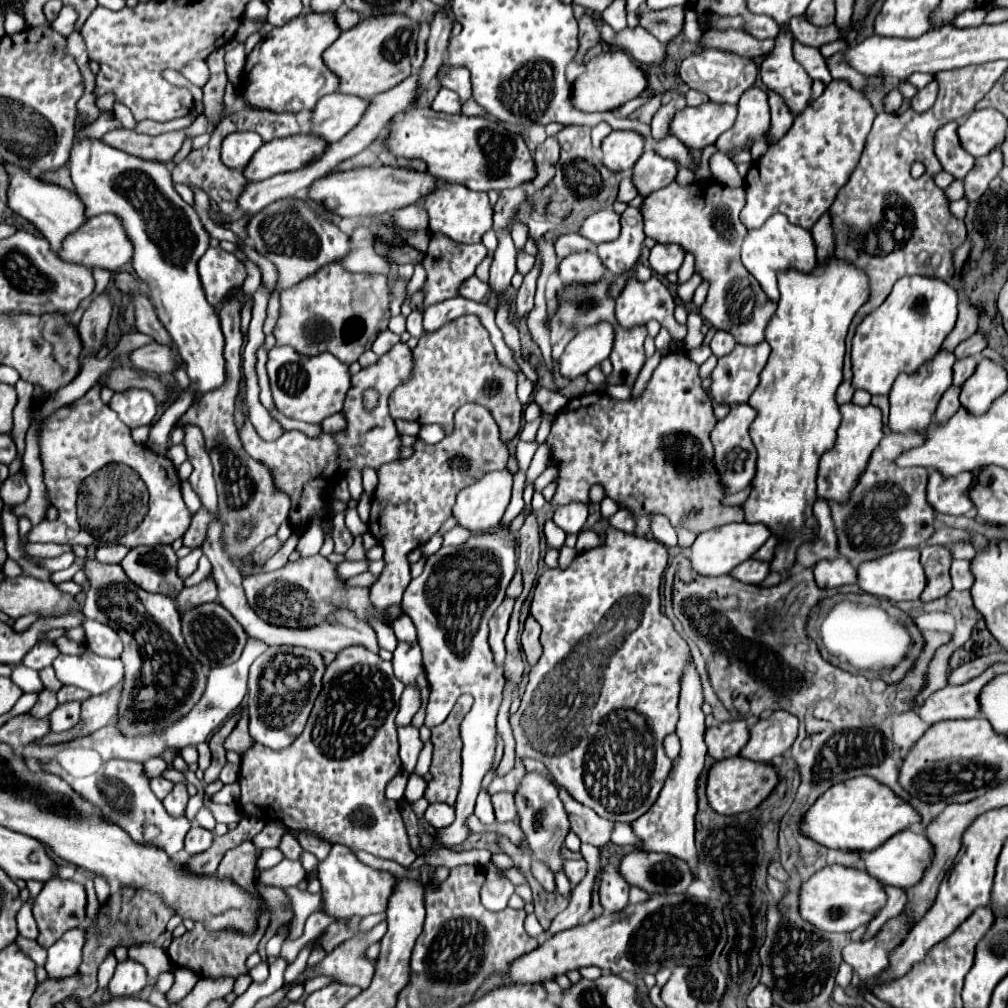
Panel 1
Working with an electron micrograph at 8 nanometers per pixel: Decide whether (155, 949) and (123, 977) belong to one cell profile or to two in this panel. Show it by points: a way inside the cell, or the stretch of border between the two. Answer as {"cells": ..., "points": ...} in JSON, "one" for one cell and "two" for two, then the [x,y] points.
{"cells":"two","points":[[128,959],[139,962],[146,969],[148,985],[137,996]]}

